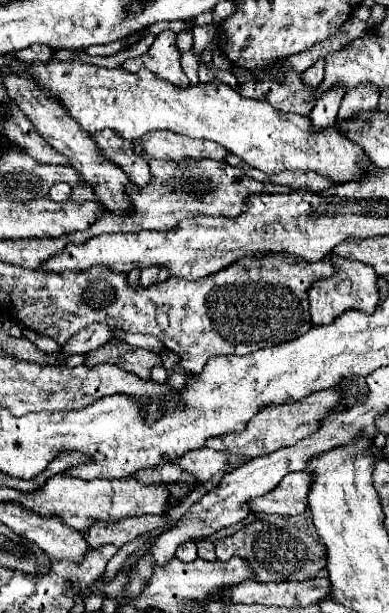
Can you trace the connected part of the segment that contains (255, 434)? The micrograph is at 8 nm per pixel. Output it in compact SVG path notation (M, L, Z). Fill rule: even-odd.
M329 388L329 390L309 394L307 398L293 402L293 404L263 406L263 410L259 410L259 414L255 414L255 418L251 418L247 422L243 432L223 434L223 438L211 438L211 442L207 442L207 446L215 448L215 450L233 452L233 454L247 454L251 458L265 456L269 452L285 448L285 446L293 446L301 438L311 436L319 428L319 422L325 418L325 414L331 410L331 406L337 406L341 402L341 398L343 398L341 390Z

